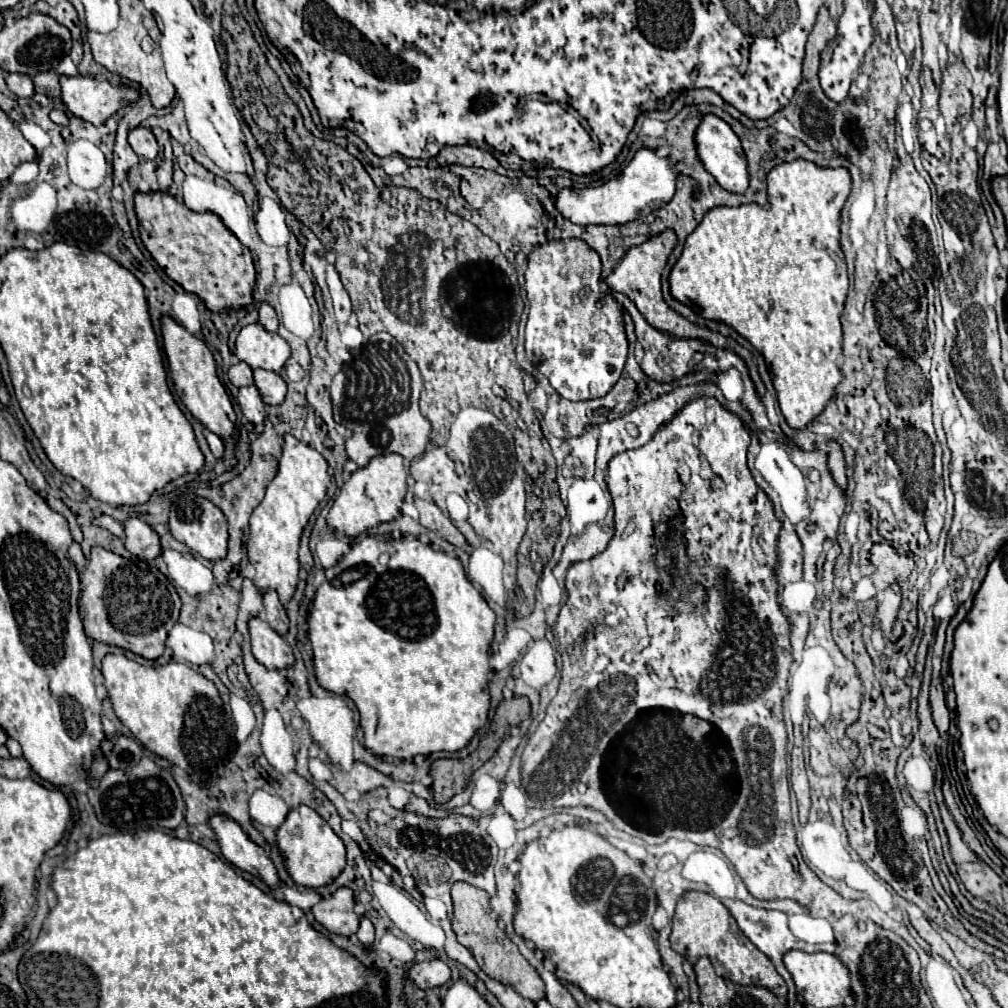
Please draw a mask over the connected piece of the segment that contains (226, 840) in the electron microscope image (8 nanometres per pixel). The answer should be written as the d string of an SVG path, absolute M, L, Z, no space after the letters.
M215 813L209 817L209 825L217 837L223 857L231 865L249 871L251 875L263 879L271 889L277 889L279 875L273 861L265 855L263 847L249 839L237 821L223 813Z

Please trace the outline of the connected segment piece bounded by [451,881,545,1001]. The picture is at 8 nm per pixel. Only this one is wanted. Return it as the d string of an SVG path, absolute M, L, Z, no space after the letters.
M455 881L451 885L451 897L453 897L453 931L459 939L461 945L469 947L471 953L475 955L477 963L481 965L481 969L505 983L511 985L521 997L531 999L531 1001L539 1001L541 997L545 997L545 985L539 977L539 973L525 961L525 957L521 957L517 945L513 945L513 941L507 937L505 929L499 927L499 921L491 917L491 913L487 911L489 907L489 893L485 893L483 889L477 889L475 885L469 885L465 881Z

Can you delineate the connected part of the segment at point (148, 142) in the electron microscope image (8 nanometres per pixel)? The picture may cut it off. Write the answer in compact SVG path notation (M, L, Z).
M135 127L129 133L129 143L131 143L133 151L143 159L155 159L159 153L157 139L151 133L151 129L147 129L147 127Z

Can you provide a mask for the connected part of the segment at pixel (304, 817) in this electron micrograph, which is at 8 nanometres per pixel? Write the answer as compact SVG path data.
M299 805L289 811L285 823L277 829L277 843L285 855L287 871L297 885L323 887L345 867L345 843L335 835L329 823L307 805Z

